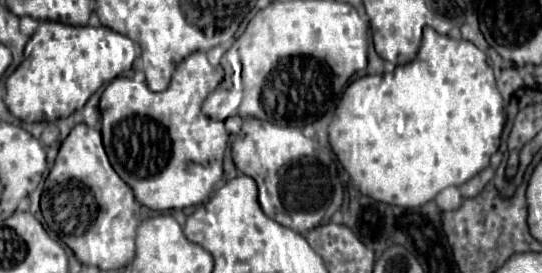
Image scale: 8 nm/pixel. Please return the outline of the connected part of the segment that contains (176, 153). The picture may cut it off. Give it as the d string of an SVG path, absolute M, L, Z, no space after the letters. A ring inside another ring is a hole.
M243 33L207 52L197 50L189 54L177 65L169 87L163 92L151 92L147 84L139 84L125 76L115 78L103 90L99 110L101 122L105 124L105 152L115 172L131 186L135 198L143 206L151 210L175 210L201 204L223 178L223 152L229 132L223 122L209 120L202 104L208 94L213 96L217 90L223 90L219 86L231 80L241 92L241 96L237 96L237 114L231 116L239 116L239 106L245 96L237 42L241 36Z

